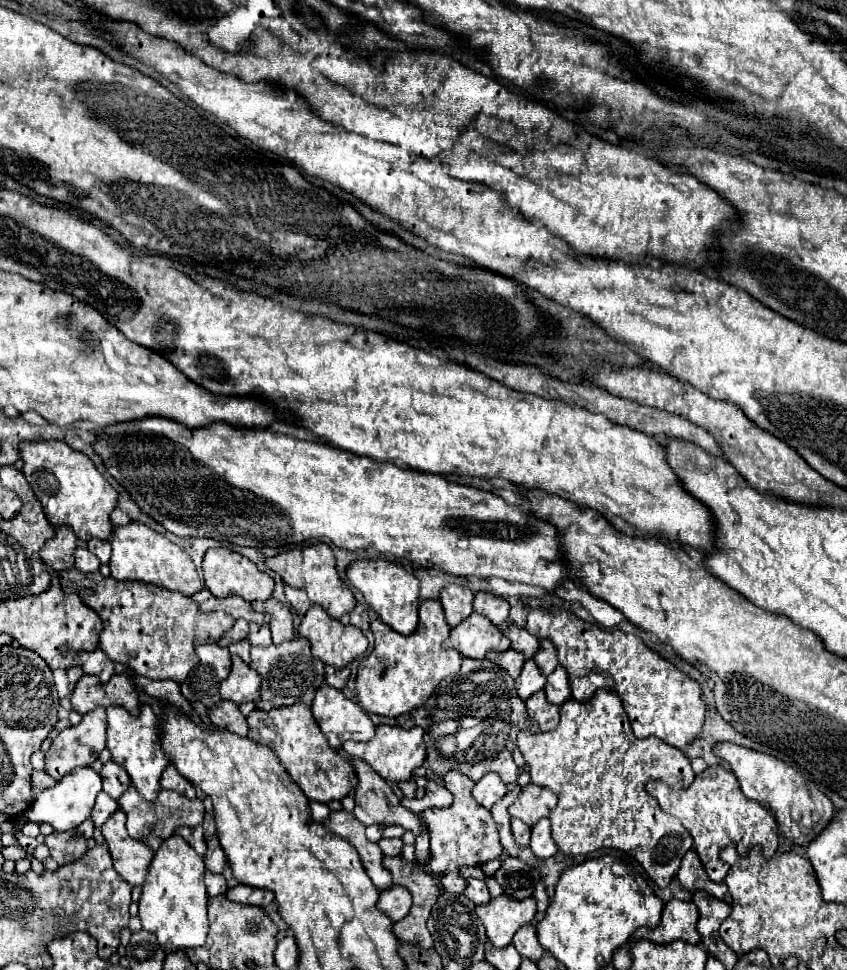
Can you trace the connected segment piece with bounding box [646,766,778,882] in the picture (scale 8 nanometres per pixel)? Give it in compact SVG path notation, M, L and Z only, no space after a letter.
M708 766L696 776L690 788L684 790L672 790L664 782L650 780L646 784L646 792L658 800L666 814L678 818L690 832L694 838L694 850L714 882L724 882L724 876L728 874L728 864L724 864L718 854L730 842L736 842L740 852L746 852L750 846L762 846L766 858L770 858L778 848L778 824L774 816L758 802L744 796L734 772L726 766Z

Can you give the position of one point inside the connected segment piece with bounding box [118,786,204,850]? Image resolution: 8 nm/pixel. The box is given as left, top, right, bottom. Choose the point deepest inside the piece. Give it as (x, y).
(152, 822)

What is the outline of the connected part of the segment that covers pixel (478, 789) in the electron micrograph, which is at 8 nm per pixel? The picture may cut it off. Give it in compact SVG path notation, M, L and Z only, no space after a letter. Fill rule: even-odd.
M496 772L482 776L472 790L474 800L484 808L492 808L492 804L498 802L504 794L506 794L506 784L500 780L500 776L496 776Z

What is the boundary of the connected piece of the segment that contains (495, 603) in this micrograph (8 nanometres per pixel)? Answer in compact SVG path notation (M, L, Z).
M478 592L474 598L474 612L486 616L494 626L500 626L508 618L508 602L496 594Z

